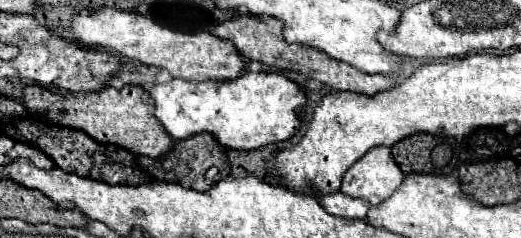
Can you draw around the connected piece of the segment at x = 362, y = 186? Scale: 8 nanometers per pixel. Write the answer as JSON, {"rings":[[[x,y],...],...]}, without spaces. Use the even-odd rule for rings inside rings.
{"rings":[[[378,146],[368,150],[344,176],[340,190],[348,196],[364,198],[370,204],[388,200],[404,180],[390,148]]]}

